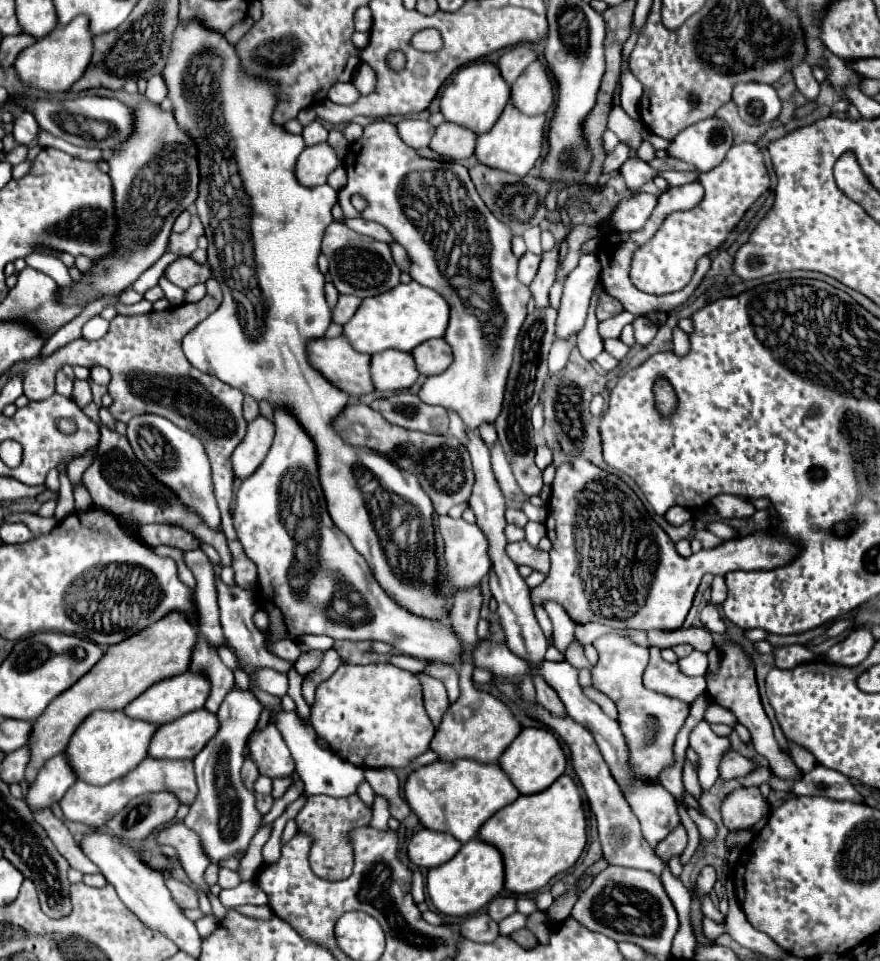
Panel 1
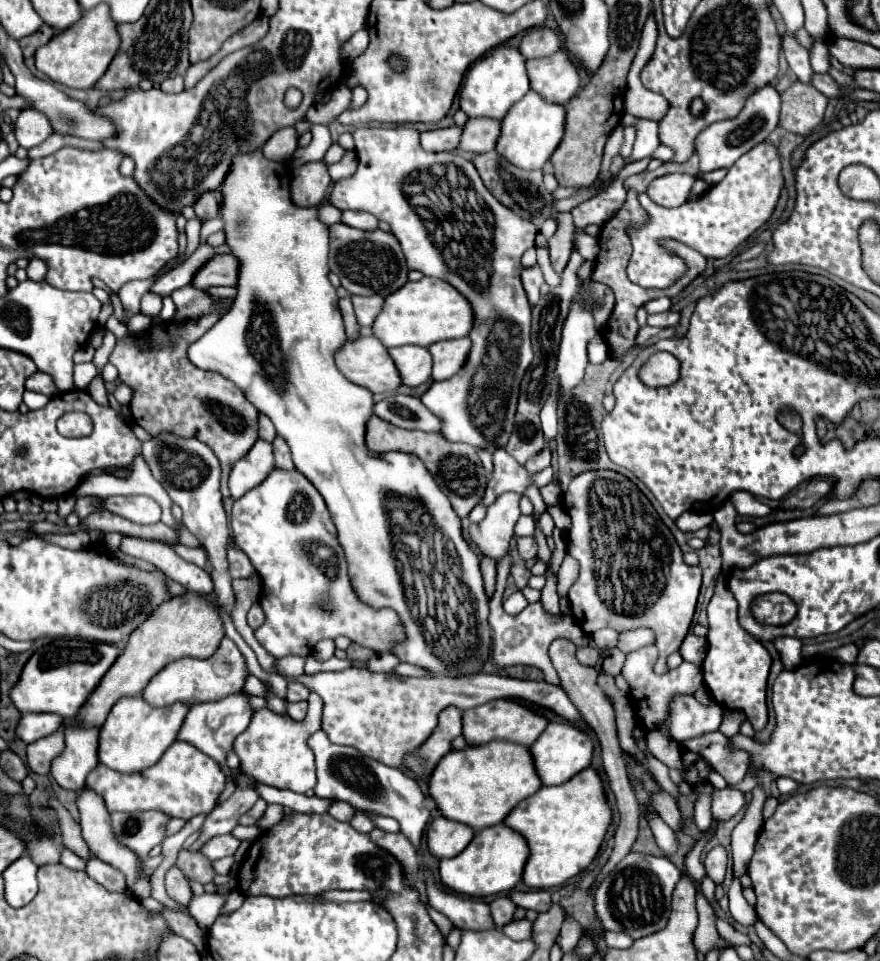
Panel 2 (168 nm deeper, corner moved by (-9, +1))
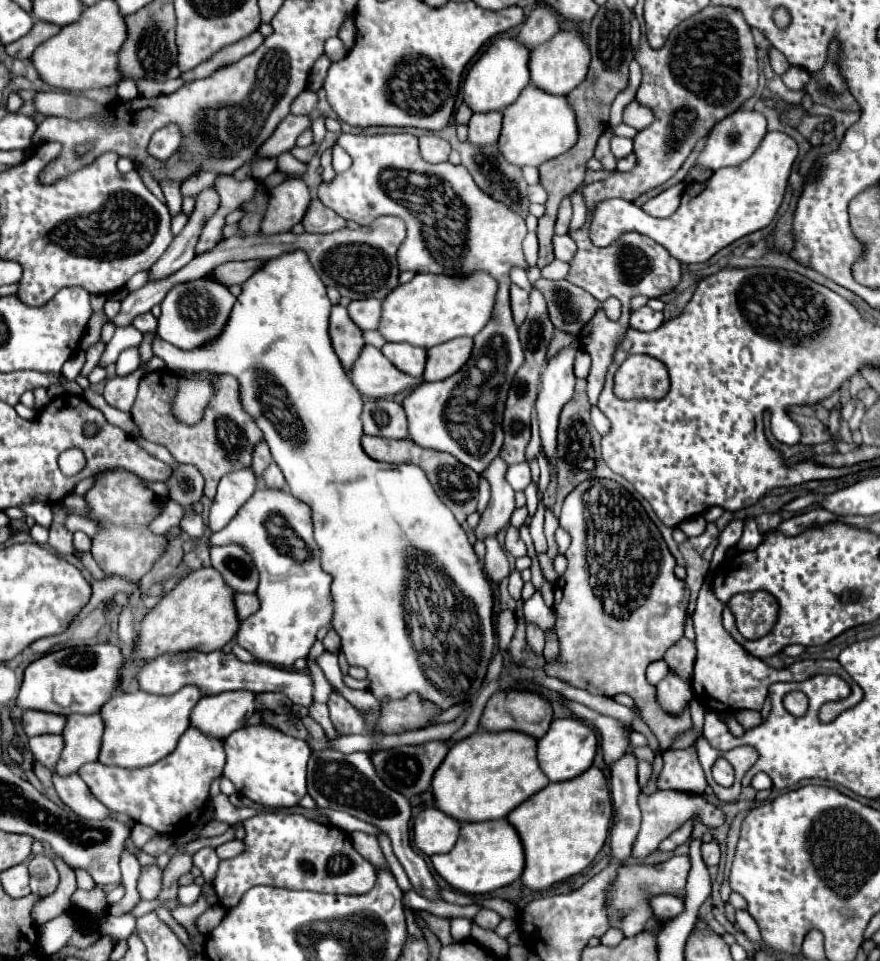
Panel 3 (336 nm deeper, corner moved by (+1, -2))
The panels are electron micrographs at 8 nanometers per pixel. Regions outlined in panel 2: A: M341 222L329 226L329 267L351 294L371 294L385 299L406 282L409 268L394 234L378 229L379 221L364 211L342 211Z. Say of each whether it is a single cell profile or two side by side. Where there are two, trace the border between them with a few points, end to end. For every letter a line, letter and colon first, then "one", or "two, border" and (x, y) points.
A: two, border (341, 221), (343, 220), (348, 225), (360, 229), (377, 229)

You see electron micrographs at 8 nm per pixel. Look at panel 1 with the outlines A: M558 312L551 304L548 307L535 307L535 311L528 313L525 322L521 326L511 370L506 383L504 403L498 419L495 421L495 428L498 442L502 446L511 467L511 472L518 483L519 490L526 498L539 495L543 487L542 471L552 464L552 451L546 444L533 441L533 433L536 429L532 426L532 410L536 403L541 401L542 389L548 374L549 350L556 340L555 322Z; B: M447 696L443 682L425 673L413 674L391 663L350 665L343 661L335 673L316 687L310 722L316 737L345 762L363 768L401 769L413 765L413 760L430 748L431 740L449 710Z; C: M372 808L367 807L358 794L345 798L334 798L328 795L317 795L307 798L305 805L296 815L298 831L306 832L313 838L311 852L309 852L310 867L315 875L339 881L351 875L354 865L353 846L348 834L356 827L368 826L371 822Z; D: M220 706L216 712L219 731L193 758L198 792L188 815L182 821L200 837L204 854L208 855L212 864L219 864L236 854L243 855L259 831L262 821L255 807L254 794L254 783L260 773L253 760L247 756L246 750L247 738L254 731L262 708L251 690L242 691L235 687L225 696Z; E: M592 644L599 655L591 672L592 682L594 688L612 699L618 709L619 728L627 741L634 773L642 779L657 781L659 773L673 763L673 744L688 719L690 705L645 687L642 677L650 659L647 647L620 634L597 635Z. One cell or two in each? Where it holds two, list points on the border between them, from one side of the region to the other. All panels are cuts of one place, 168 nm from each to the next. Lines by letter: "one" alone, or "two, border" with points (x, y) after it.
A: two, border (538, 444), (535, 447), (533, 460), (541, 472)
B: two, border (416, 674), (422, 686), (423, 706), (435, 730)
C: one
D: two, border (246, 754), (243, 757), (239, 775), (244, 786), (253, 793)
E: one

